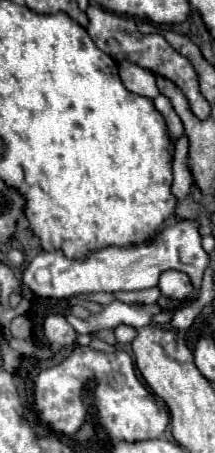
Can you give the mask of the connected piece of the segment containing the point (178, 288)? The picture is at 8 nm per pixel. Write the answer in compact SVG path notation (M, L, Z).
M175 269L163 271L159 277L159 289L163 295L173 297L173 299L185 299L187 295L191 295L193 287L191 287L191 279Z

